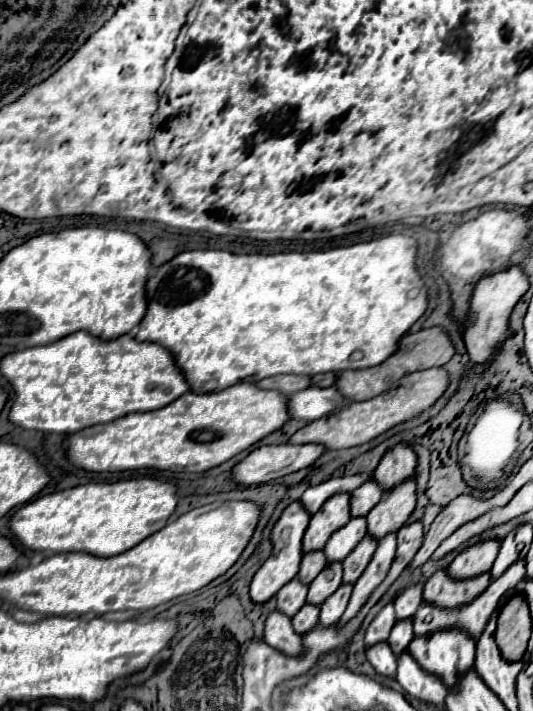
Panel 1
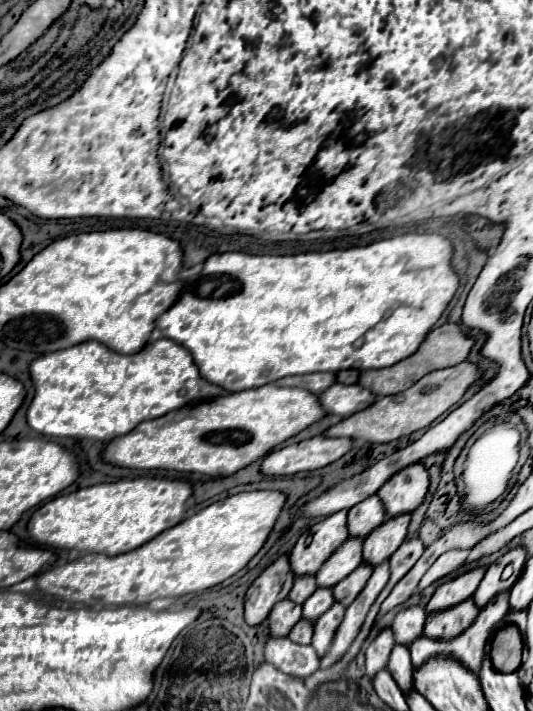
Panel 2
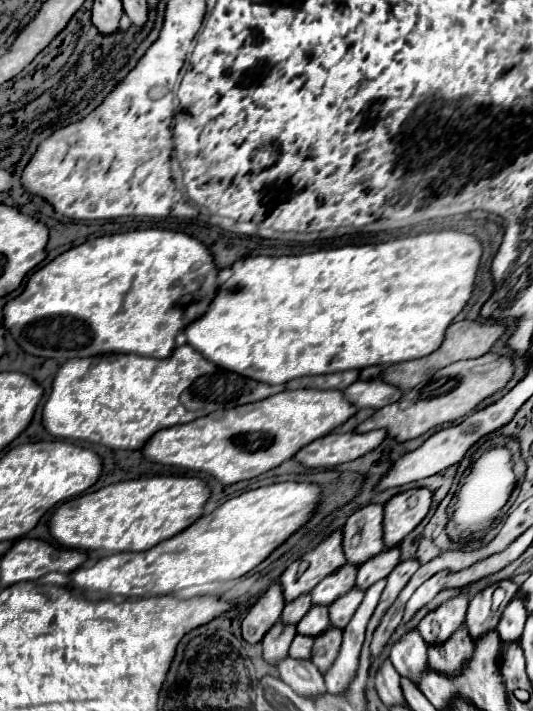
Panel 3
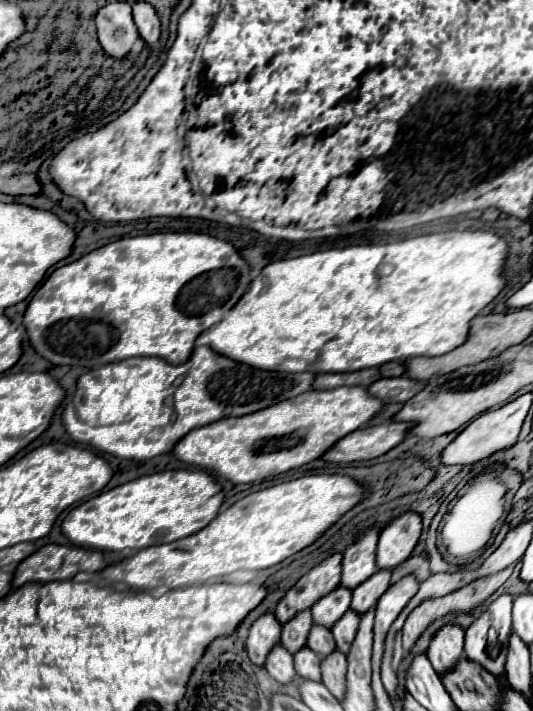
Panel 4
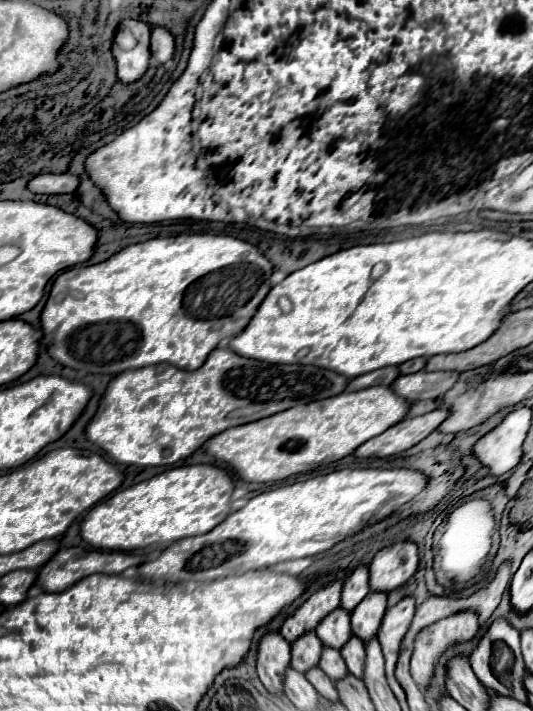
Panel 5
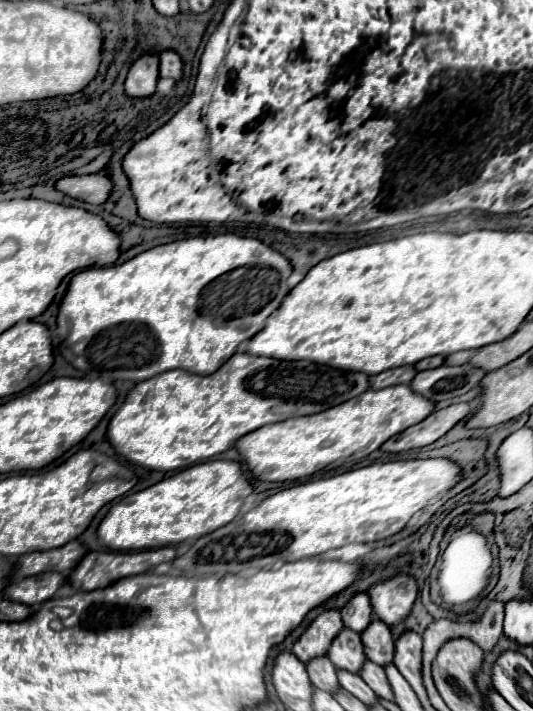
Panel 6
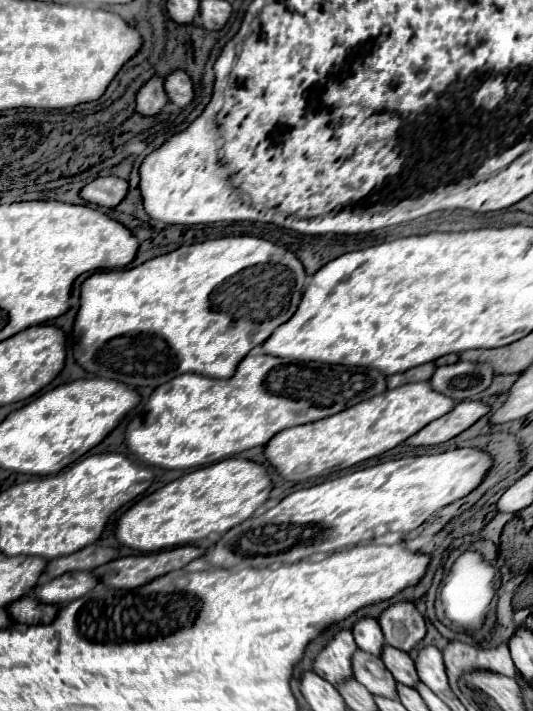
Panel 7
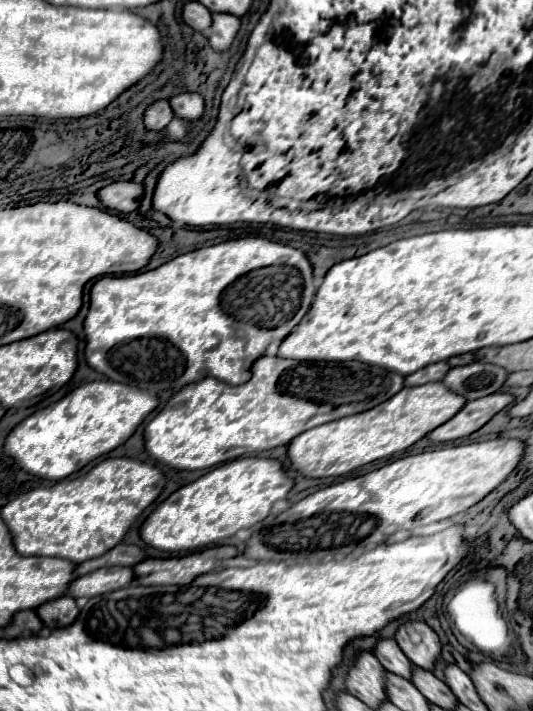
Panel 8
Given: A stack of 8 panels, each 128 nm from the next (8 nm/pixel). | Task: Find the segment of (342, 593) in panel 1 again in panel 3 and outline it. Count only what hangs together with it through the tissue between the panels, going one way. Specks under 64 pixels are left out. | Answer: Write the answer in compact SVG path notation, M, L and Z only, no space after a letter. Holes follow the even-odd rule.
M330 624L316 640L314 640L314 648L312 648L312 662L316 664L316 668L322 672L326 670L326 666L330 666L330 662L334 662L334 658L338 656L342 644L342 630L338 630L334 624Z

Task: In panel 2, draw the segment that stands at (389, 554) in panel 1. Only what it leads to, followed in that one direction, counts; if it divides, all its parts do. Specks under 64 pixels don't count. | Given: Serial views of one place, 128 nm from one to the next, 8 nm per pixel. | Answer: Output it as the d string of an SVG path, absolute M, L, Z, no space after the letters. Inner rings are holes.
M390 560L380 562L380 564L374 568L374 572L372 572L370 580L366 582L364 590L362 590L362 592L356 596L356 600L346 608L344 620L342 620L342 624L340 624L338 630L336 630L336 636L334 636L334 640L332 640L332 646L330 646L330 650L328 650L328 652L322 656L322 660L320 660L320 666L322 666L322 668L332 666L332 664L348 650L348 646L350 646L352 640L356 638L356 634L358 634L358 630L360 630L360 626L362 626L362 622L364 622L364 618L366 618L370 606L374 604L374 600L378 598L380 590L382 590L382 588L386 586L386 582L388 582L388 574L390 574L388 564L390 564Z

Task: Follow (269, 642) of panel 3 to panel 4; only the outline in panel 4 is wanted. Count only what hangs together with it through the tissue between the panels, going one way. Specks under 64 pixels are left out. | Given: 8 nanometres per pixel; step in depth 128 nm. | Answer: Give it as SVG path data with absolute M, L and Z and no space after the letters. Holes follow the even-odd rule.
M276 644L268 652L264 668L268 670L268 674L272 678L276 678L282 684L286 684L286 682L296 678L296 670L294 670L294 664L292 664L292 654L282 644Z

